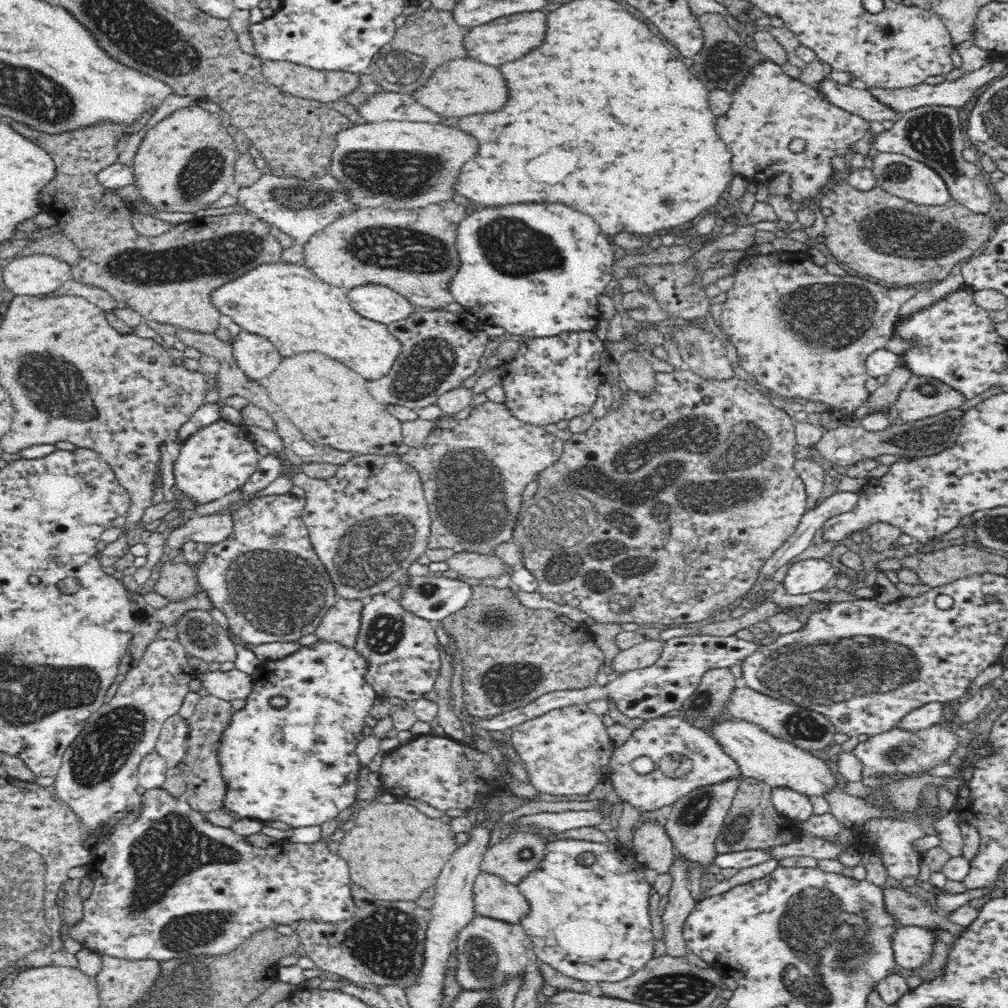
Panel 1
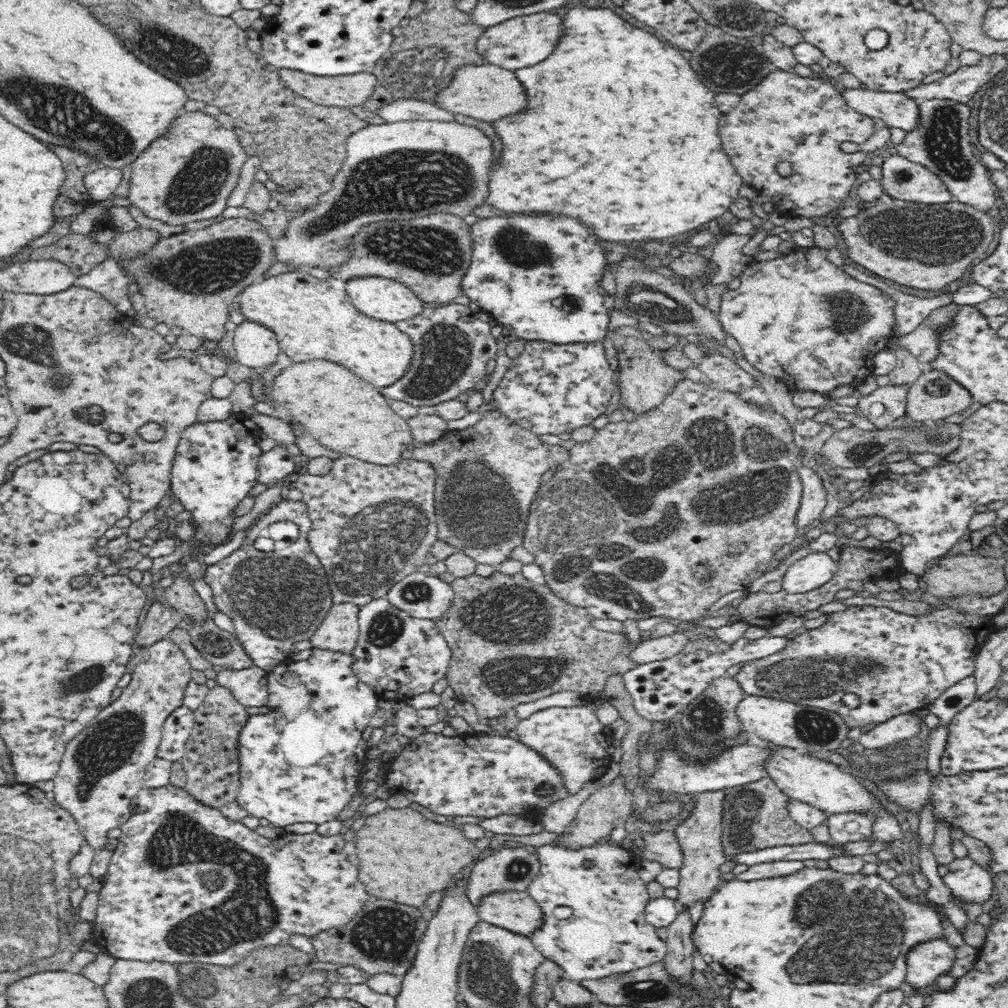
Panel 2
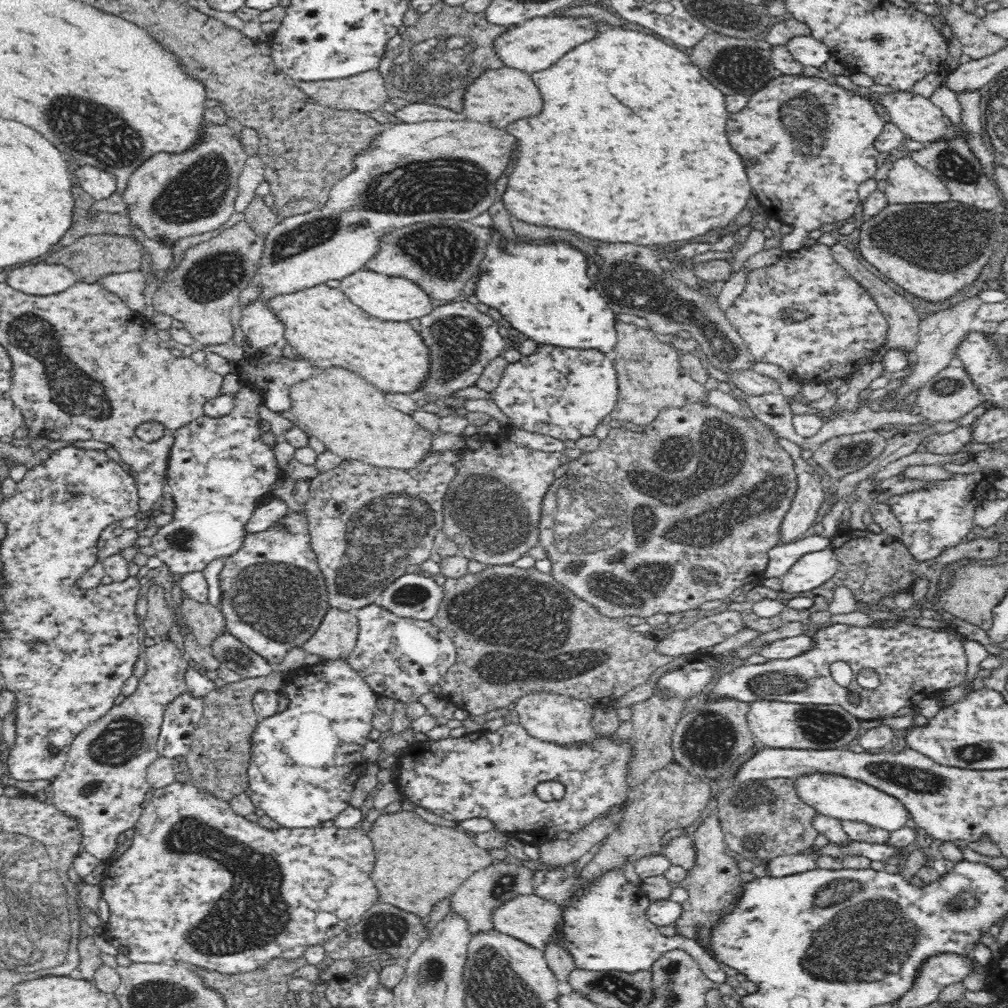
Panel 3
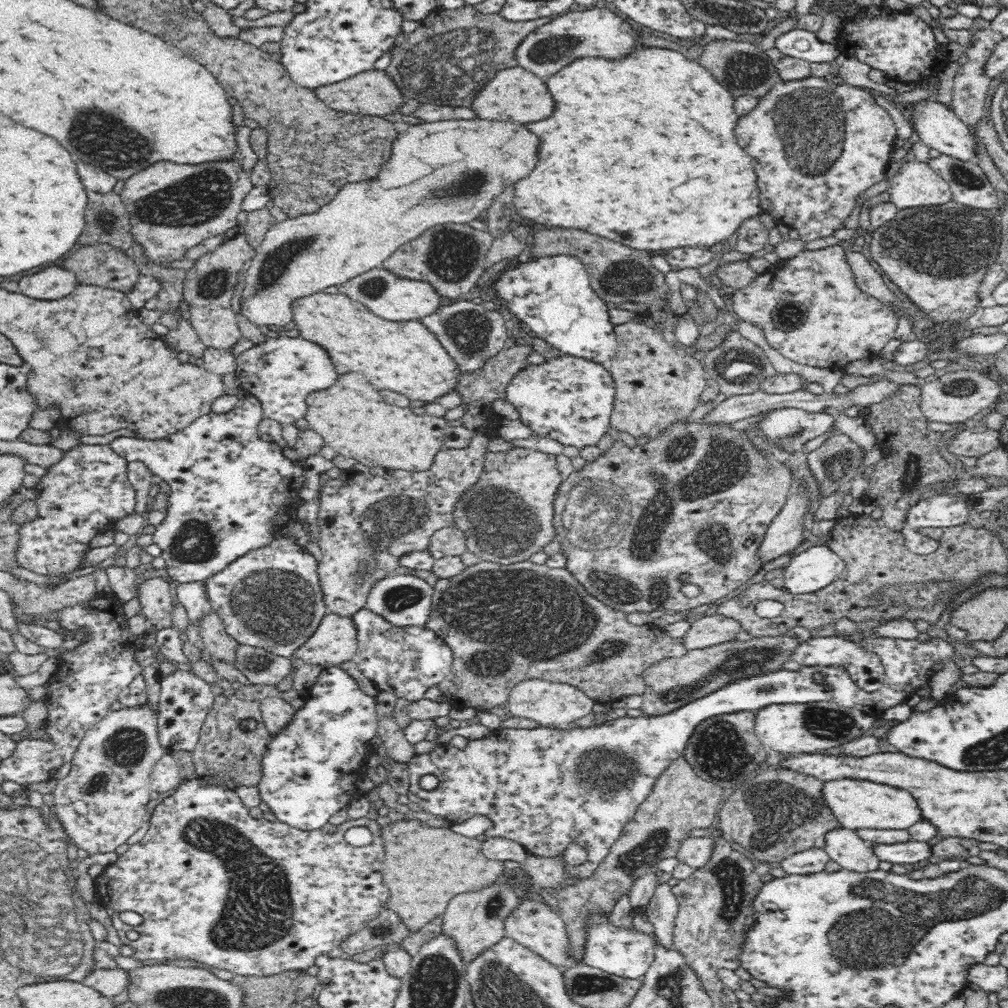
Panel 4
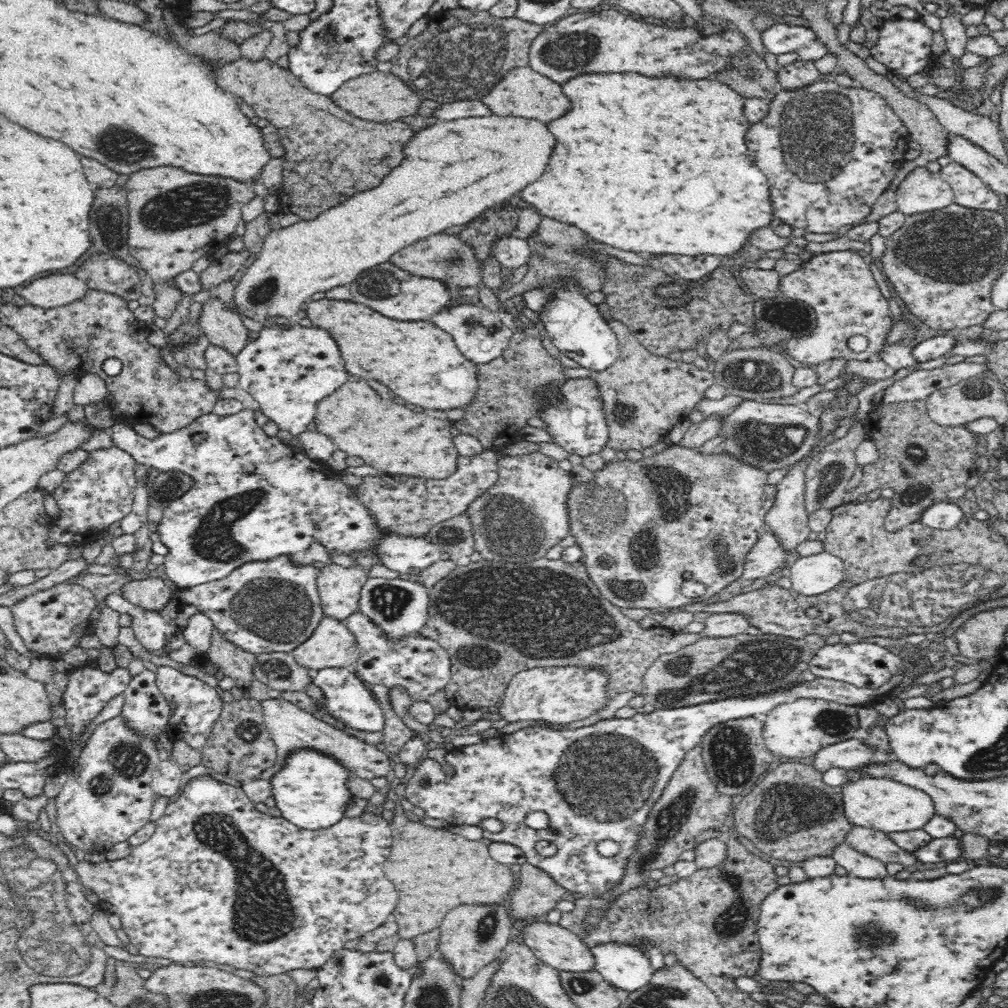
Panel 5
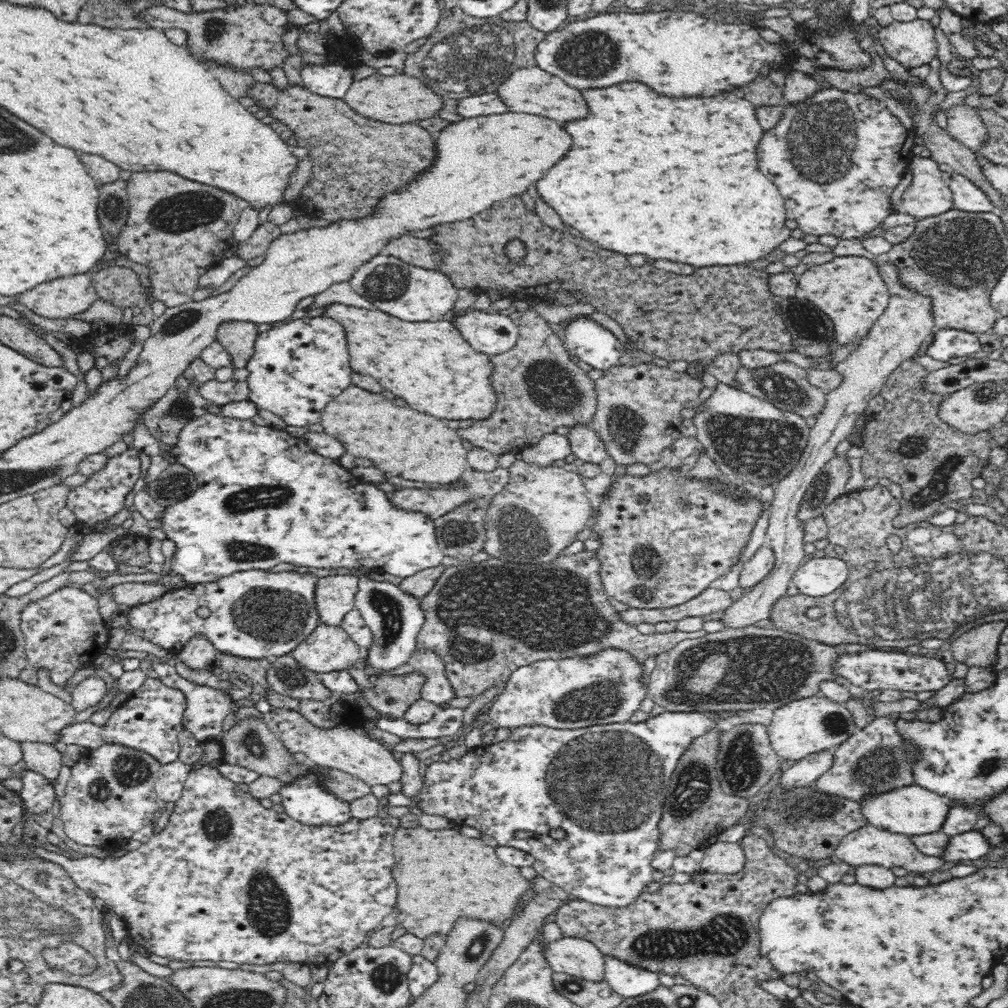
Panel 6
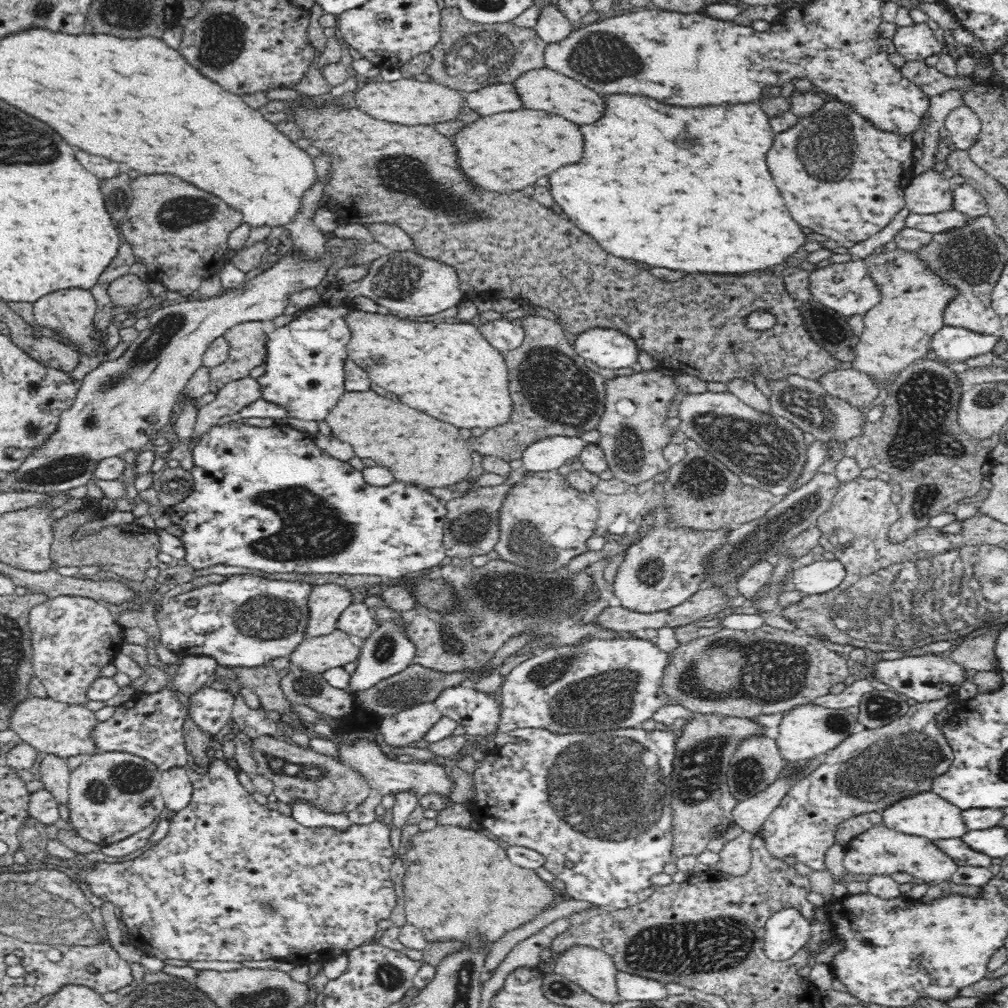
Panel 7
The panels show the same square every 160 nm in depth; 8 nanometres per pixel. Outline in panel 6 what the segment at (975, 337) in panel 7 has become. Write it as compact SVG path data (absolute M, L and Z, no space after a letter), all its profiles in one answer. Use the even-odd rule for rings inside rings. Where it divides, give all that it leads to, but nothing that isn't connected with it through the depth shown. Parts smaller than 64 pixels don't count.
M940 329L935 332L935 340L928 346L926 356L933 361L950 361L980 352L981 345L973 333L956 329Z

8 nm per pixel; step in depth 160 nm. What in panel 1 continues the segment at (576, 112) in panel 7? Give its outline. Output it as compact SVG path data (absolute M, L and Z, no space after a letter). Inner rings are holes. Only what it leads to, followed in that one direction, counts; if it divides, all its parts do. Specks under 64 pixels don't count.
M466 57L440 64L430 76L430 80L427 80L423 87L416 89L412 96L422 106L430 108L440 116L460 118L500 110L504 106L504 100L508 100L508 88L498 67Z

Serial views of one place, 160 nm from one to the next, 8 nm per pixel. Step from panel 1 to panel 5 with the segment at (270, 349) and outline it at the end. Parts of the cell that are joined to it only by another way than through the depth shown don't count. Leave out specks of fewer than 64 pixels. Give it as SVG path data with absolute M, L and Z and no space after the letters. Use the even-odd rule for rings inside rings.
M512 116L450 120L420 130L404 145L402 164L393 168L380 186L355 192L348 200L325 210L316 218L301 219L291 226L277 226L270 231L256 260L246 268L236 286L234 306L230 311L236 309L240 315L260 323L275 318L286 324L287 319L298 315L313 294L349 286L362 272L388 261L403 247L451 226L470 223L495 204L509 199L530 182L538 180L548 166L554 144L556 140L548 132L546 124Z

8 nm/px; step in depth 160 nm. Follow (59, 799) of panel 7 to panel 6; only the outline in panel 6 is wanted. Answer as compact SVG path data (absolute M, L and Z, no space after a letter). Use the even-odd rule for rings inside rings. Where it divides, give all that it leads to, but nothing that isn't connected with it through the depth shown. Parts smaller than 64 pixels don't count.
M24 741L22 747L22 762L28 770L40 772L49 782L58 778L62 763L62 748L40 741Z

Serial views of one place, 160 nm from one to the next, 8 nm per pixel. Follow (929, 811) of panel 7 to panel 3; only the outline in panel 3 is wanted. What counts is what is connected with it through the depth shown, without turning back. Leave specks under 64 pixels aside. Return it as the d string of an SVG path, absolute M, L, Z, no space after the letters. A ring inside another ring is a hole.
M810 774L794 779L796 795L815 808L819 814L834 818L840 822L864 822L888 831L888 833L906 827L910 814L898 799L873 788L860 780L834 774Z

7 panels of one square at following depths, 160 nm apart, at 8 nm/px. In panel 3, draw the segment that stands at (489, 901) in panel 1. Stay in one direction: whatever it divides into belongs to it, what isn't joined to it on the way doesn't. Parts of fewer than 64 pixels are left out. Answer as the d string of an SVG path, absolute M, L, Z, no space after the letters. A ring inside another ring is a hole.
M533 893L516 896L493 910L493 928L541 951L552 940L561 910Z

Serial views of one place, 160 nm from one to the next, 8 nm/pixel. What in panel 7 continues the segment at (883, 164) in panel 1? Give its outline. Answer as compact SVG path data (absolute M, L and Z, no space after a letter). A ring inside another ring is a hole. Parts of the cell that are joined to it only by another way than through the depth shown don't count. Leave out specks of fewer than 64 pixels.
M936 169L914 176L904 189L905 207L921 215L938 214L953 209L953 191L948 179Z

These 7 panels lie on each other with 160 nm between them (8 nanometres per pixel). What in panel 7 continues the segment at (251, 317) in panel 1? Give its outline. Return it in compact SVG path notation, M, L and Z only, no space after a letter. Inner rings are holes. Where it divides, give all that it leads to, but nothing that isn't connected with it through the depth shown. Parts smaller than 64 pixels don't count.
M362 309L348 314L346 323L352 332L347 358L410 408L474 432L510 422L512 399L504 354L482 337L477 324L416 322Z

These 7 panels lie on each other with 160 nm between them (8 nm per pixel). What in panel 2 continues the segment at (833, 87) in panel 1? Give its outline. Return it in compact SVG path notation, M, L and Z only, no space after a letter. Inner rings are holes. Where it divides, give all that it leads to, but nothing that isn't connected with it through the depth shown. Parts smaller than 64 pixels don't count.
M844 89L841 92L846 104L860 114L870 118L884 120L888 127L901 128L906 132L916 130L919 117L919 108L916 101L908 98L902 92L882 92L872 89Z

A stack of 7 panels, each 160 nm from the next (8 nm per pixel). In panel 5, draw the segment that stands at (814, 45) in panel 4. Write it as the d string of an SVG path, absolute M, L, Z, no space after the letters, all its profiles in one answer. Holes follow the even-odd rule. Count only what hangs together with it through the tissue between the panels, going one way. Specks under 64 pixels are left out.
M774 23L761 31L761 40L766 50L772 54L796 52L803 61L812 61L826 56L826 45L816 37L808 26L789 26L786 23Z

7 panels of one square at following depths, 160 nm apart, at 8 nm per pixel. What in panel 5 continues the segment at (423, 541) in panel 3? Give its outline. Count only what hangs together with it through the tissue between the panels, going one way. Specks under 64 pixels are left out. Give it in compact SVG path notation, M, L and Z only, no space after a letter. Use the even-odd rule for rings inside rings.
M484 448L474 456L458 455L455 471L443 479L425 479L413 476L398 476L398 474L364 476L360 485L355 488L356 498L368 509L373 522L381 530L398 536L425 536L435 524L464 513L473 500L476 500L498 480L496 454L496 449ZM375 552L352 554L355 565L349 568L336 563L324 565L317 576L317 591L326 617L344 621L358 611L362 586L374 564L380 564Z

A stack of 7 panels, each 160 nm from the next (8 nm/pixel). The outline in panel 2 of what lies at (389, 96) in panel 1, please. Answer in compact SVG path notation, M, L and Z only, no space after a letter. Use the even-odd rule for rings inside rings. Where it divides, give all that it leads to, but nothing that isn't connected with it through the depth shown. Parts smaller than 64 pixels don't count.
M400 98L377 111L380 118L386 122L400 122L404 120L440 120L440 122L452 122L454 114L448 110L442 110L438 105L424 99L412 100L412 98Z

